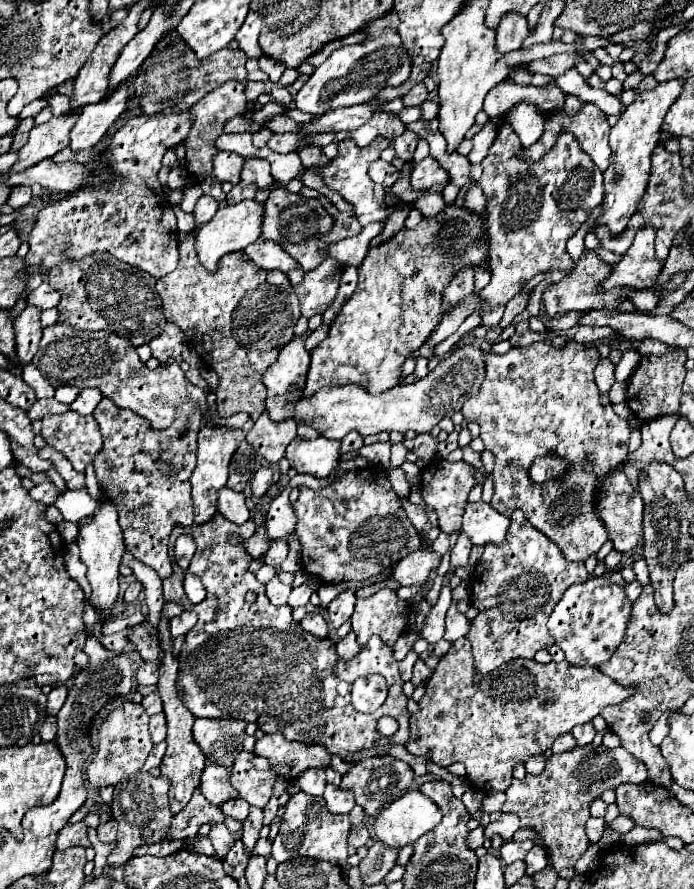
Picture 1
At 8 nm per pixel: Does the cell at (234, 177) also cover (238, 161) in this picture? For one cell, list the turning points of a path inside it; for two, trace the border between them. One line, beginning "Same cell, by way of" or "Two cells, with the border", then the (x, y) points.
Same cell, by way of (234, 169)

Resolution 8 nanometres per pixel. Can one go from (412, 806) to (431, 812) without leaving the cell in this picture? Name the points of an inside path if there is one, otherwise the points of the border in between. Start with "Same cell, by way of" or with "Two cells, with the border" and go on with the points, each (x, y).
Same cell, by way of (422, 812)

